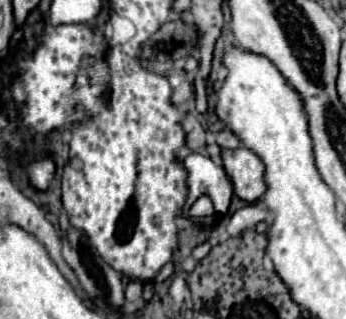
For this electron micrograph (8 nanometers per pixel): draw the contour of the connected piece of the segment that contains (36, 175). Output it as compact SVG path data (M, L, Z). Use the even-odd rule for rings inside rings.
M45 158L45 160L39 160L39 162L31 162L29 168L29 180L35 188L39 190L47 190L51 180L53 180L53 174L55 174L55 162L51 158Z

